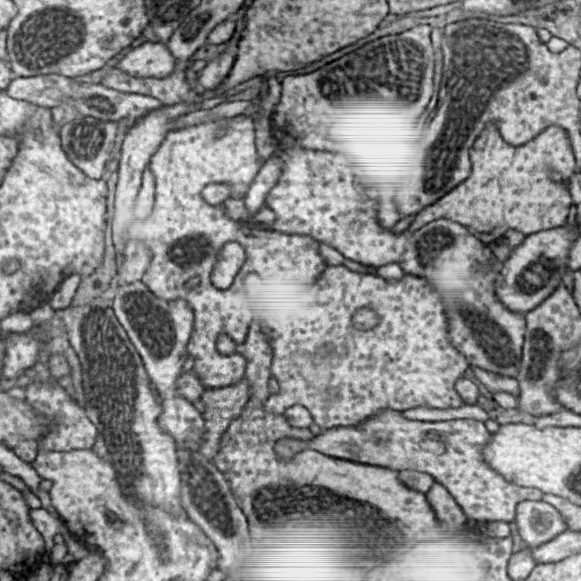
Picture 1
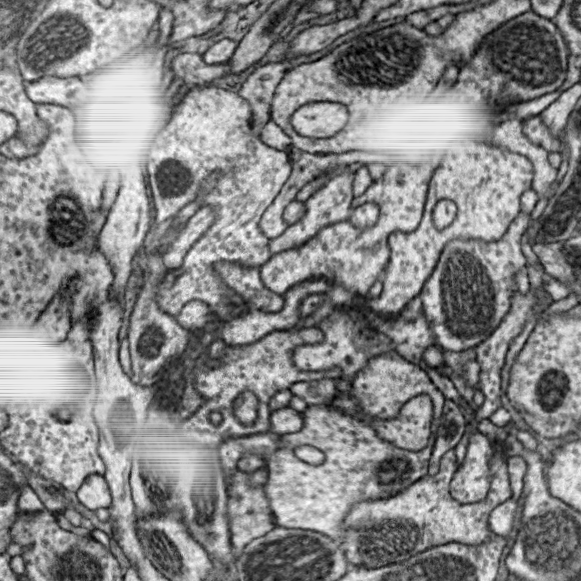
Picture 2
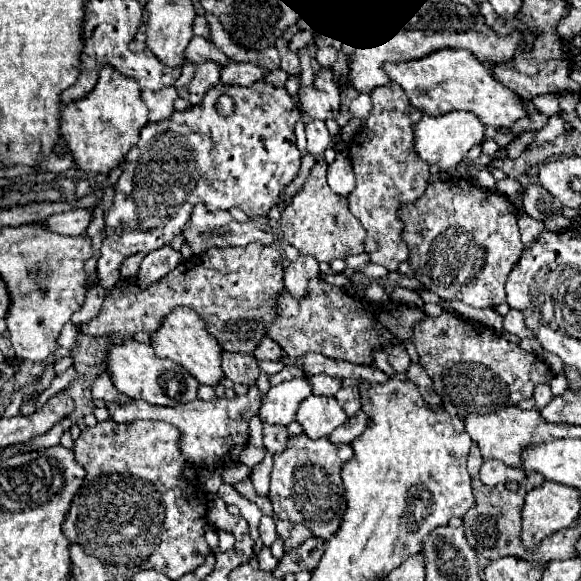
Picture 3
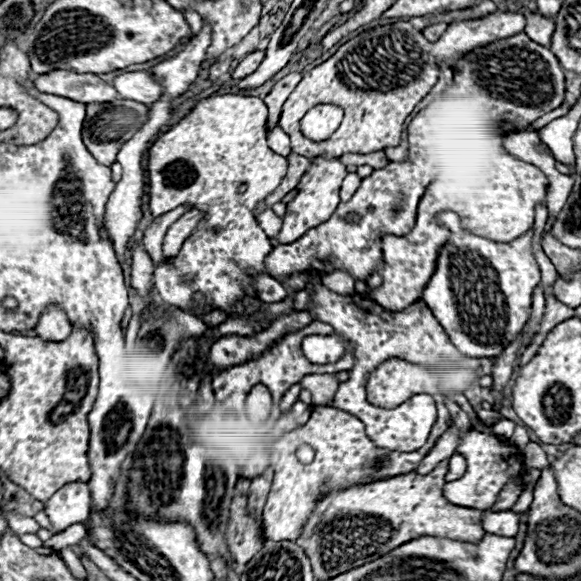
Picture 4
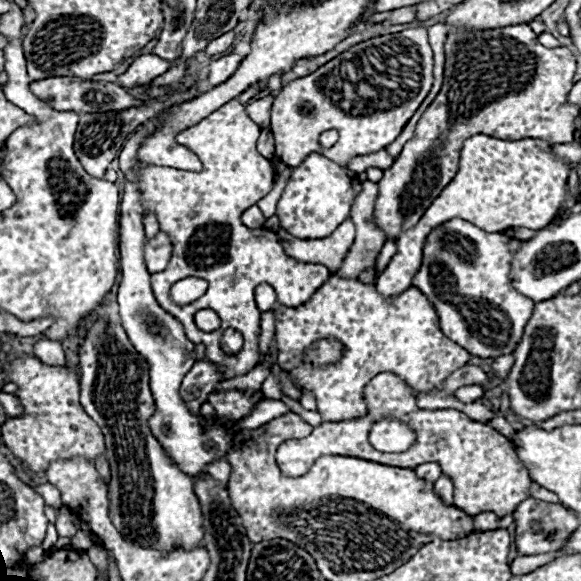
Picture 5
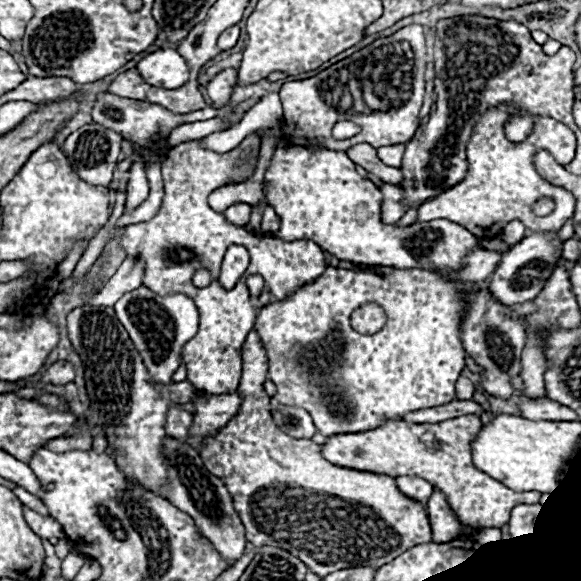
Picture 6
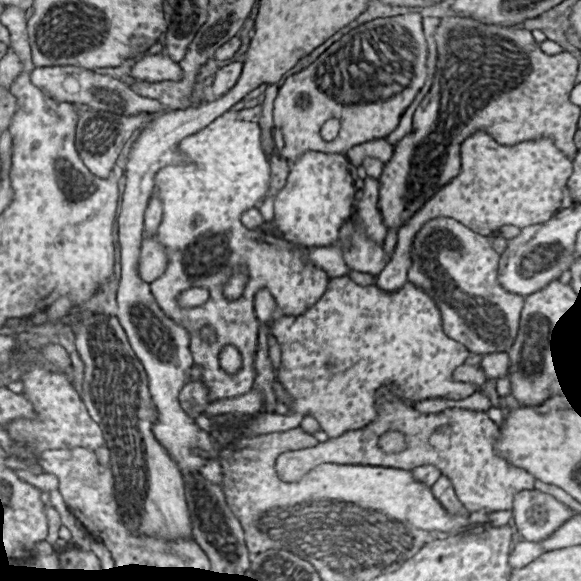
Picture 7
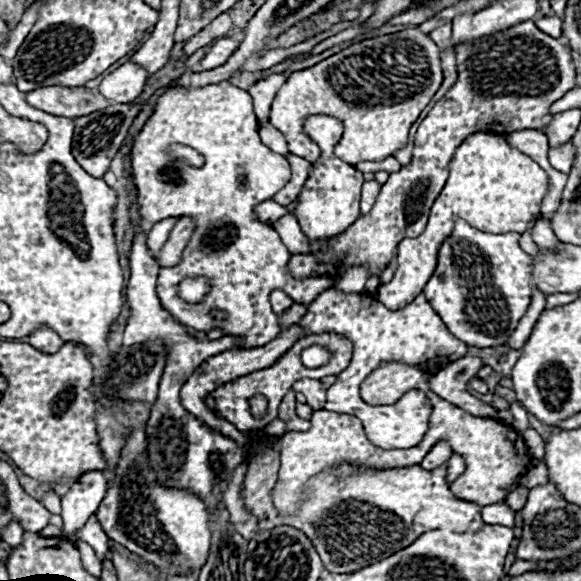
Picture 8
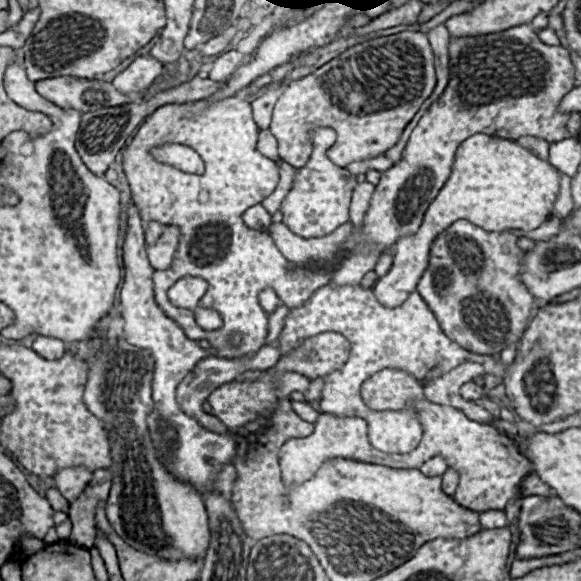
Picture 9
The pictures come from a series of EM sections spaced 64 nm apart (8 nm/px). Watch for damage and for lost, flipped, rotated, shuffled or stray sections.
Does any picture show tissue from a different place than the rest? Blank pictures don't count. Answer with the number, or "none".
3

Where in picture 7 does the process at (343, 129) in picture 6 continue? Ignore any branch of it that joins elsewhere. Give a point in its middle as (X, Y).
(329, 131)

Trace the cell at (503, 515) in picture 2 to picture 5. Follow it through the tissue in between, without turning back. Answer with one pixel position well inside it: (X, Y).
(485, 522)

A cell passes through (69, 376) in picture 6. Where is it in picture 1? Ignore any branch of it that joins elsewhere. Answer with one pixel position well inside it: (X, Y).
(57, 363)

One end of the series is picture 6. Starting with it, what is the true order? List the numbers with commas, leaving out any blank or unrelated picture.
6, 1, 7, 5, 9, 8, 4, 2

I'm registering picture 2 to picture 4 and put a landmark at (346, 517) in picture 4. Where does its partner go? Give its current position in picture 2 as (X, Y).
(378, 518)

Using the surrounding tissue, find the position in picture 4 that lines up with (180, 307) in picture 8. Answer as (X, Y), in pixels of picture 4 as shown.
(176, 296)

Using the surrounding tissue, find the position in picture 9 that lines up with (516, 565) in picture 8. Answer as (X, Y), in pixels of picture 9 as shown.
(517, 569)

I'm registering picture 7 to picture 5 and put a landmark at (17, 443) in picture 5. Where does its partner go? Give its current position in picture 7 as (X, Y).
(20, 436)

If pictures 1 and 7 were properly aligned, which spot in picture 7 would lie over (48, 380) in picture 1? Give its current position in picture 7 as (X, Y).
(51, 377)

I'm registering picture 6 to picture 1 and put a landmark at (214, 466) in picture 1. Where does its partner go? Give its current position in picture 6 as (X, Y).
(213, 470)

